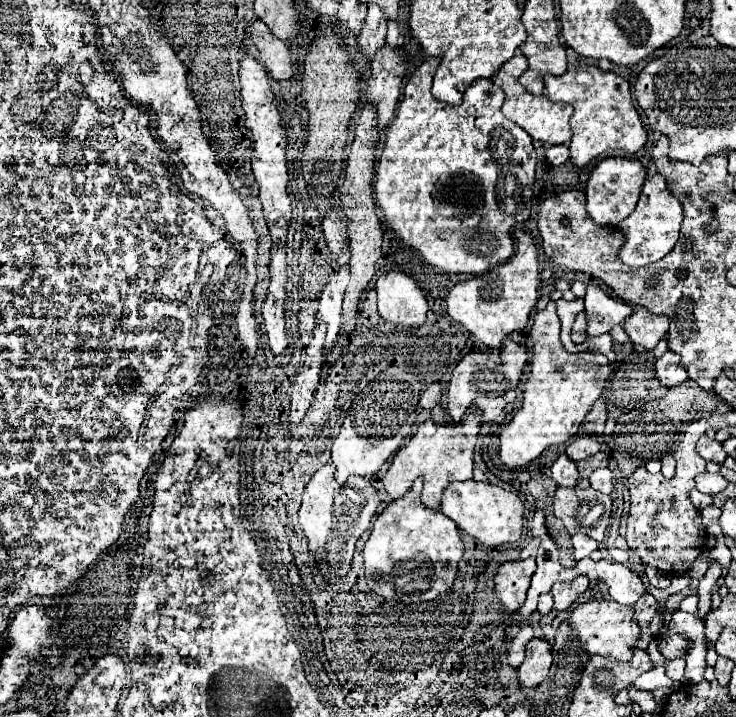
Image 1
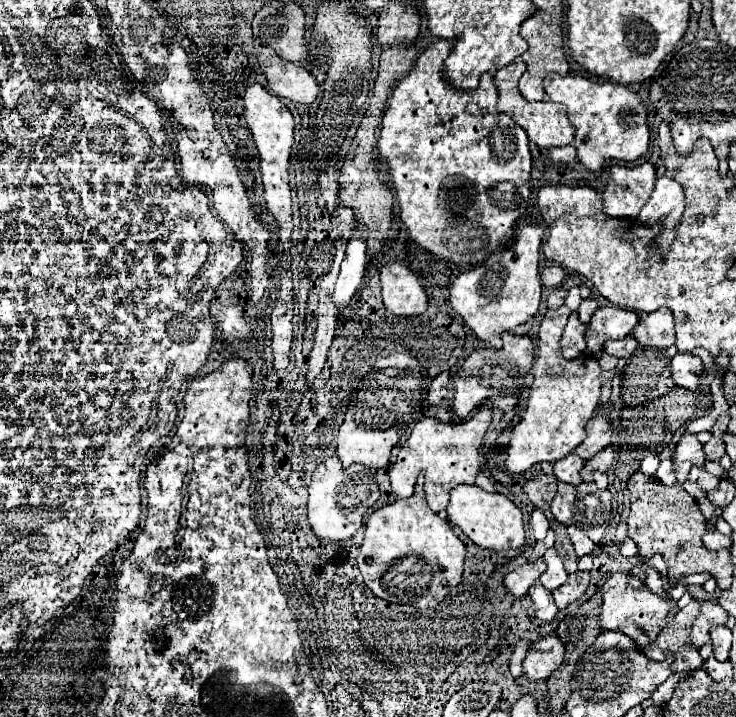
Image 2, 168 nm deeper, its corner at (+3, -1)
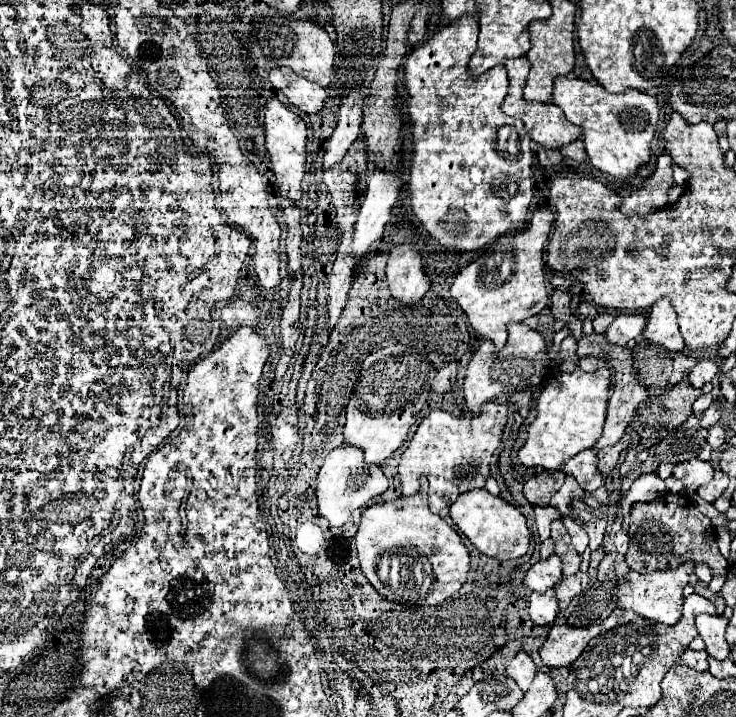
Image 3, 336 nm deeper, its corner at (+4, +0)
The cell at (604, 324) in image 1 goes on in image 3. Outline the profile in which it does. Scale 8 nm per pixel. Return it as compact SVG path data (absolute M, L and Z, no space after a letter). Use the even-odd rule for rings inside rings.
M619 315L605 333L605 339L615 345L627 345L631 339L637 339L647 325L645 315Z

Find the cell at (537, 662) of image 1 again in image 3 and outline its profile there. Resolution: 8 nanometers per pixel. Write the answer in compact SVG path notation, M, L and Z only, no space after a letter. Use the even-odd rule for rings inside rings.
M615 609L605 621L591 623L587 627L553 625L551 631L549 631L549 637L547 637L545 645L539 651L543 663L549 665L549 667L563 667L563 665L573 663L583 653L583 649L587 647L587 643L593 637L597 637L599 633L615 627L619 623L621 615L623 613L619 609Z

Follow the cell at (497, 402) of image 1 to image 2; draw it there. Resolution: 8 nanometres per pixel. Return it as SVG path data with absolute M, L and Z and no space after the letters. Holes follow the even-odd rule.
M516 395L493 396L489 400L495 408L499 408L503 412L511 411L518 403L518 397Z

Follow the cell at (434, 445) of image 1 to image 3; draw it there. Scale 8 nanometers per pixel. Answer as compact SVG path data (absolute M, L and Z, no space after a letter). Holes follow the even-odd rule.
M489 403L487 413L481 413L479 417L453 417L447 411L433 409L417 427L413 439L409 441L407 451L399 459L399 477L403 485L403 495L415 495L419 489L419 477L427 477L431 491L429 491L429 509L433 513L443 513L461 493L473 491L473 489L483 489L485 481L489 477L489 467L491 467L491 457L495 449L499 447L499 441L503 437L503 429L507 425L509 409L507 405L499 403Z

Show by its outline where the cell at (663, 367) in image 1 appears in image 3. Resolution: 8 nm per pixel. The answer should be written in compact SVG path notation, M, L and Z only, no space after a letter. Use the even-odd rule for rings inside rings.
M701 359L689 373L689 381L693 387L701 389L705 383L713 381L719 375L719 365L711 359Z

